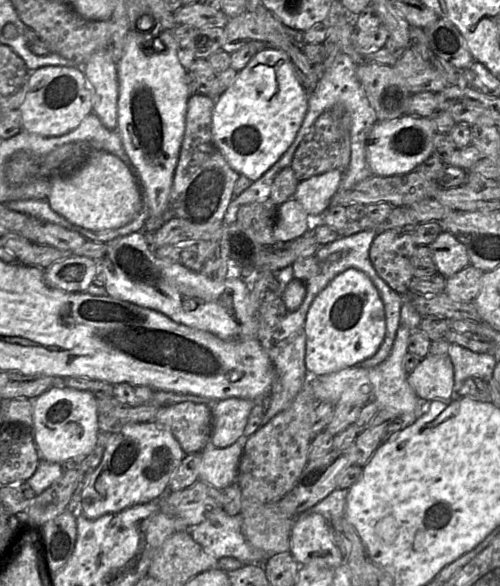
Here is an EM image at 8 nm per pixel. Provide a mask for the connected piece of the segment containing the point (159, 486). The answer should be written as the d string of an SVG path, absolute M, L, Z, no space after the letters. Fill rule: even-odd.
M155 421L123 426L119 432L109 434L101 462L81 492L81 514L94 520L133 505L155 502L167 492L169 482L184 456L185 453L172 433Z

